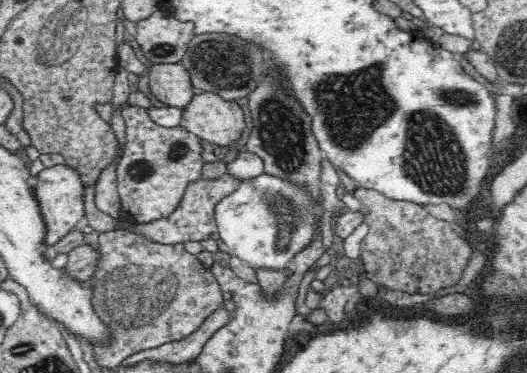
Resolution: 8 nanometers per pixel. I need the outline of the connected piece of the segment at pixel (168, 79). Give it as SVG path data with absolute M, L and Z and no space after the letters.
M181 63L154 64L148 71L149 88L161 103L184 109L192 102L197 90L189 70Z

